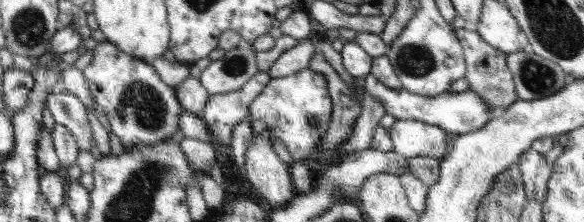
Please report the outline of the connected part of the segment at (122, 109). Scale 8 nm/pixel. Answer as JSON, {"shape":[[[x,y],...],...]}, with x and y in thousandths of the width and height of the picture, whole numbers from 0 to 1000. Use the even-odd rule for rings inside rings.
{"shape":[[[185,185],[171,189],[159,230],[161,257],[142,315],[142,338],[159,446],[182,505],[188,595],[205,622],[212,667],[291,626],[307,581],[307,523],[313,500],[298,396],[274,351],[259,288],[219,252],[214,234],[202,234]]]}

